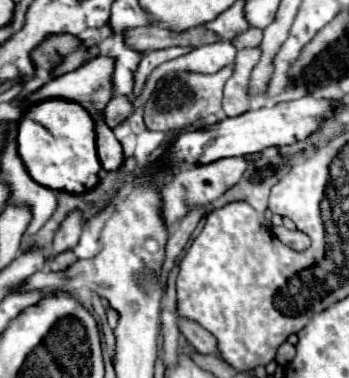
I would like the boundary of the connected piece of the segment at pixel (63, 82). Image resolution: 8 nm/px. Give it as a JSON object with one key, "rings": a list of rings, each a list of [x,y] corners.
{"rings":[[[94,58],[82,68],[64,74],[48,84],[44,84],[28,102],[38,102],[46,98],[64,98],[82,104],[84,108],[94,106],[100,114],[104,114],[104,106],[112,98],[112,60],[110,58]]]}

